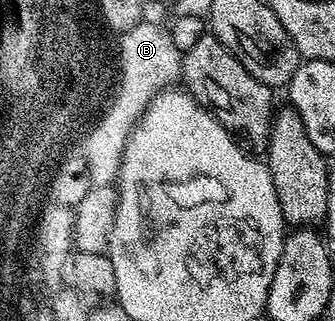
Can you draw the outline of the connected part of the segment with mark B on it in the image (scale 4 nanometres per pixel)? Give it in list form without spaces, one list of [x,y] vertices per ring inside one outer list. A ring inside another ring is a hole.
[[[141,22],[127,32],[122,33],[122,72],[125,81],[122,83],[122,93],[118,96],[114,109],[102,124],[102,138],[104,132],[112,136],[112,166],[116,160],[116,170],[110,170],[110,176],[117,181],[118,171],[122,165],[122,155],[134,127],[138,125],[146,107],[154,101],[159,92],[169,89],[173,80],[179,79],[182,71],[182,53],[176,50],[176,42],[172,42],[169,27],[158,24]]]

